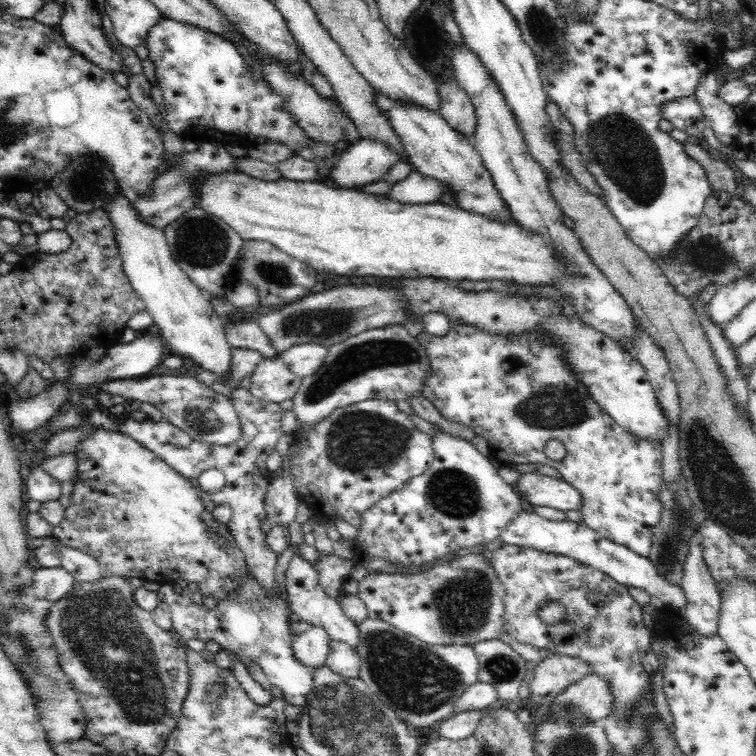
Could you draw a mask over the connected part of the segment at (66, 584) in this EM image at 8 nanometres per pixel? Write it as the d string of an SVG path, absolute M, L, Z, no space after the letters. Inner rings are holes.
M40 568L35 570L32 589L38 599L58 602L74 588L75 578L64 568Z

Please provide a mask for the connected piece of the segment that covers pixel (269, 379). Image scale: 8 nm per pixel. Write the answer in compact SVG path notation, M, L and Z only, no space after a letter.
M279 357L263 358L251 373L250 394L261 401L280 403L294 398L300 388L301 378L290 372Z

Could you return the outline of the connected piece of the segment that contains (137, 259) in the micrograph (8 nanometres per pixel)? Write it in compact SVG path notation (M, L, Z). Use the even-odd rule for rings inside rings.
M125 194L112 197L105 211L108 213L109 220L112 221L114 240L120 253L123 271L128 277L128 283L132 285L136 295L144 302L146 311L152 315L154 325L156 324L160 329L162 337L170 345L171 352L190 362L197 363L201 370L214 373L219 381L225 379L230 373L233 351L225 338L225 321L214 312L209 297L198 286L195 286L188 275L176 264L170 254L170 247L167 245L163 229L152 227L142 221L140 215L136 213L132 201Z

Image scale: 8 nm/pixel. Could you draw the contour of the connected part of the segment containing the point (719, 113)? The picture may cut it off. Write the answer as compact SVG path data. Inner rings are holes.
M704 72L698 79L694 96L716 138L722 145L735 146L739 132L739 117L732 107L718 96L721 80L714 72Z

